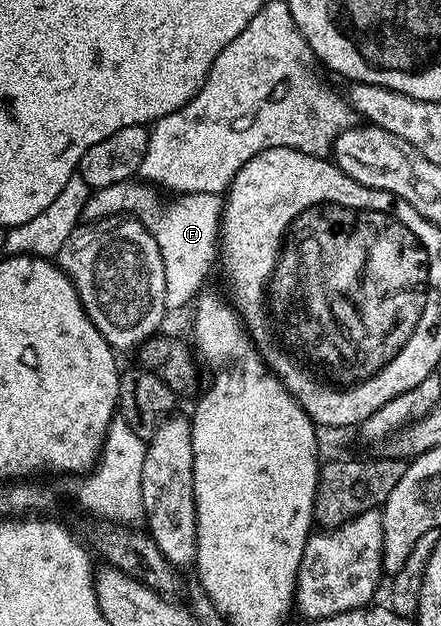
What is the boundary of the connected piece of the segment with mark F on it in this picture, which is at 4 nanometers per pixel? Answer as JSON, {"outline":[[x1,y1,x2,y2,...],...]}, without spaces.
{"outline":[[131,178,124,182,116,182,112,186,93,189,82,211,82,220,93,222,95,220,103,220,109,216,129,214,150,231,152,238,158,243,160,258,164,262,164,302,166,303,166,310,167,313,174,314,174,312,180,311,181,308,187,307,186,309,189,309,197,301,200,293,203,291,202,283,205,282,206,275,210,272,210,267,213,264,215,267,216,255,220,250,220,229,222,226,222,206,224,200,216,192,212,194,187,192,171,199,174,201,165,208,157,194,159,195,149,183,143,182,138,178]]}

